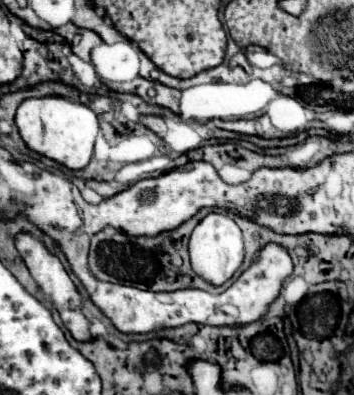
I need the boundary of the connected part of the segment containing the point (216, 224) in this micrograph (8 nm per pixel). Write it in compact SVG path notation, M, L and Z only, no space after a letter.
M209 213L191 233L189 255L191 255L191 267L199 277L209 281L211 285L223 285L235 275L245 257L241 229L225 213Z

